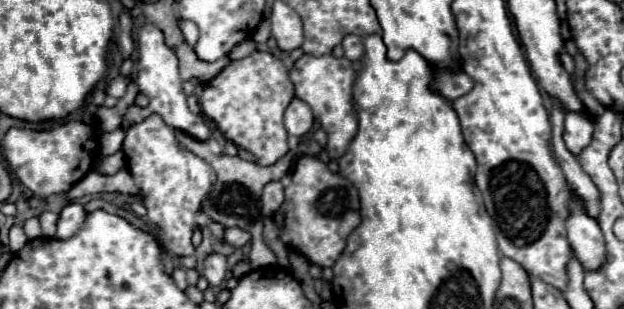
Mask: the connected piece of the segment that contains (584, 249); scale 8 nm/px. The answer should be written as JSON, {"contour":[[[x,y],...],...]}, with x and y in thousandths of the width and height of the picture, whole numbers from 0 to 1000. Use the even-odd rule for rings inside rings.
{"contour":[[[915,618],[912,702],[905,709],[909,767],[918,819],[938,864],[938,877],[960,871],[970,845],[970,780],[957,709],[941,696],[934,644]]]}

